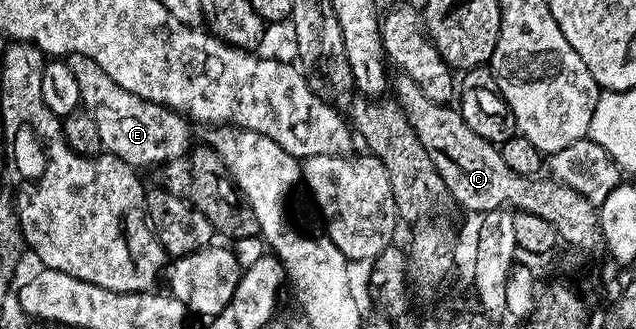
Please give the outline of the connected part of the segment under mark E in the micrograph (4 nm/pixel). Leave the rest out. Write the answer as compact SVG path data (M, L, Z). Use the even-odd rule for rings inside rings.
M83 54L70 55L67 63L71 66L71 74L75 74L75 79L79 82L81 107L91 114L91 118L95 118L101 147L108 155L118 156L134 168L144 170L152 164L164 166L190 151L189 125L191 124L180 112L128 93L105 74L97 62L84 57Z

